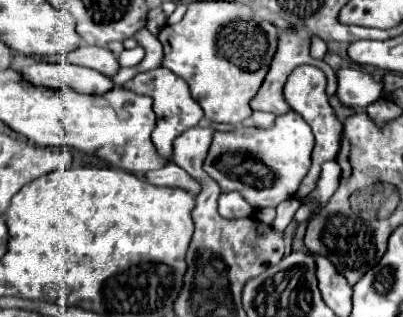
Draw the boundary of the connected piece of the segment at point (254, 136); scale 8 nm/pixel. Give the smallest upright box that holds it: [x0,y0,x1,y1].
[204,111,314,209]

